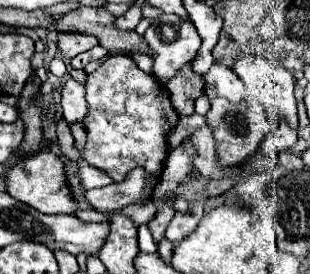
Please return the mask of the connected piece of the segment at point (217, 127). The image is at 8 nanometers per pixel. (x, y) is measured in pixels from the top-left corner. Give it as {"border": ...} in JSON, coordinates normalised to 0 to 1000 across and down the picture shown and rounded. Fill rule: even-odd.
{"border":[[[687,361],[681,398],[674,398],[674,412],[661,427],[668,427],[674,464],[694,485],[694,507],[700,507],[706,595],[726,602],[726,609],[752,609],[752,602],[784,595],[803,566],[816,566],[835,544],[835,529],[848,522],[848,507],[874,478],[874,449],[861,434],[861,412],[848,398],[816,391],[797,369],[745,376],[732,361]]]}

